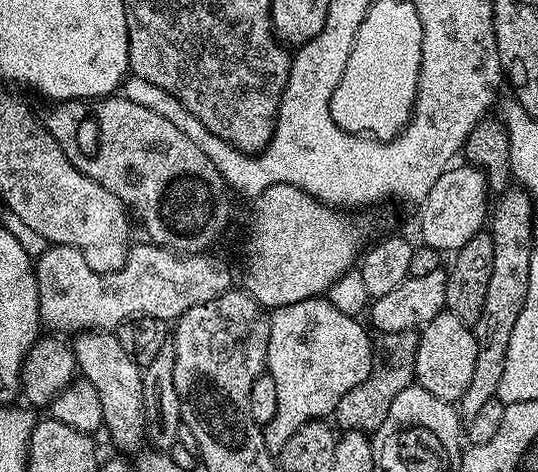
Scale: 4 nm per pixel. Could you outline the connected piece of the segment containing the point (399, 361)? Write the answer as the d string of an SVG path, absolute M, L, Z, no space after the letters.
M387 332L378 339L373 353L373 369L371 374L351 394L343 394L339 398L339 406L335 413L335 424L338 429L351 432L372 434L387 418L387 410L391 410L391 402L403 394L403 390L415 384L415 354L417 353L418 333Z

